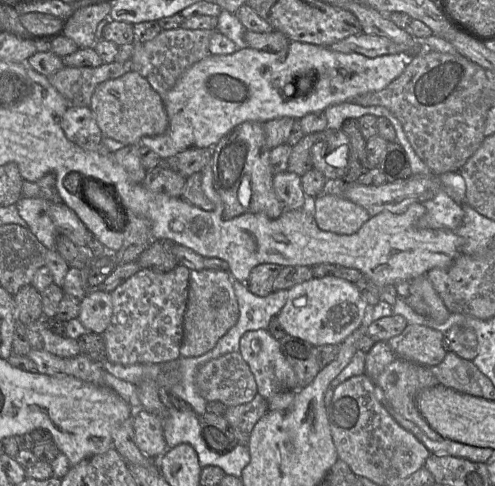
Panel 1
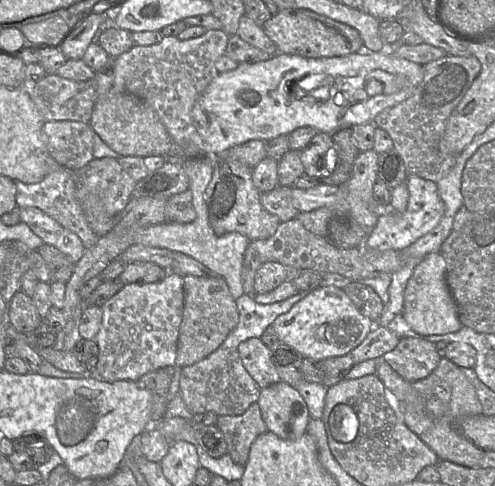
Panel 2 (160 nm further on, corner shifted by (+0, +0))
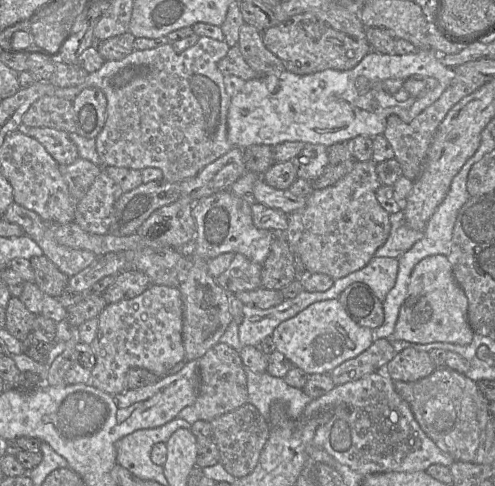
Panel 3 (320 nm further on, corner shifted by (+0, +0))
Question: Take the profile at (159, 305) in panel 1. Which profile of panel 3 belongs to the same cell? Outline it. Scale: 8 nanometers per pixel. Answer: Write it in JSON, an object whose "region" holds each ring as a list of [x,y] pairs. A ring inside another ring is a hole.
{"region":[[[152,284],[139,296],[108,304],[98,316],[99,326],[91,343],[96,363],[90,384],[110,395],[125,391],[125,378],[131,368],[144,368],[159,377],[185,360],[182,339],[183,303],[179,288]]]}

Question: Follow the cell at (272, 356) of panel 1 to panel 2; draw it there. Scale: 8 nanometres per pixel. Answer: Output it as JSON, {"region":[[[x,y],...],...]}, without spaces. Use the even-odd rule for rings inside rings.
{"region":[[[249,338],[238,346],[243,366],[261,389],[281,381],[271,360],[271,350],[260,338]]]}

